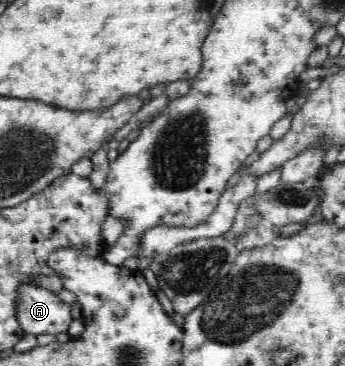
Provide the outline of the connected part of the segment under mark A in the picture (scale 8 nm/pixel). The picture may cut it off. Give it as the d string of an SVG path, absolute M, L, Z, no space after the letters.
M26 284L19 290L18 322L25 333L66 333L74 321L71 306L48 289Z

